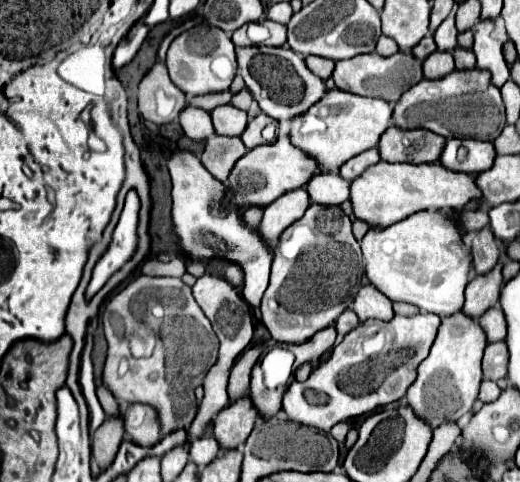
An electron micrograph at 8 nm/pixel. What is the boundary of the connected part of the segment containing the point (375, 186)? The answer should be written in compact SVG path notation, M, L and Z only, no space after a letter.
M379 161L369 167L357 181L351 183L351 203L357 219L367 221L371 227L385 227L397 223L421 209L461 209L471 199L479 197L479 189L473 177L467 173L455 173L439 163L387 163Z

